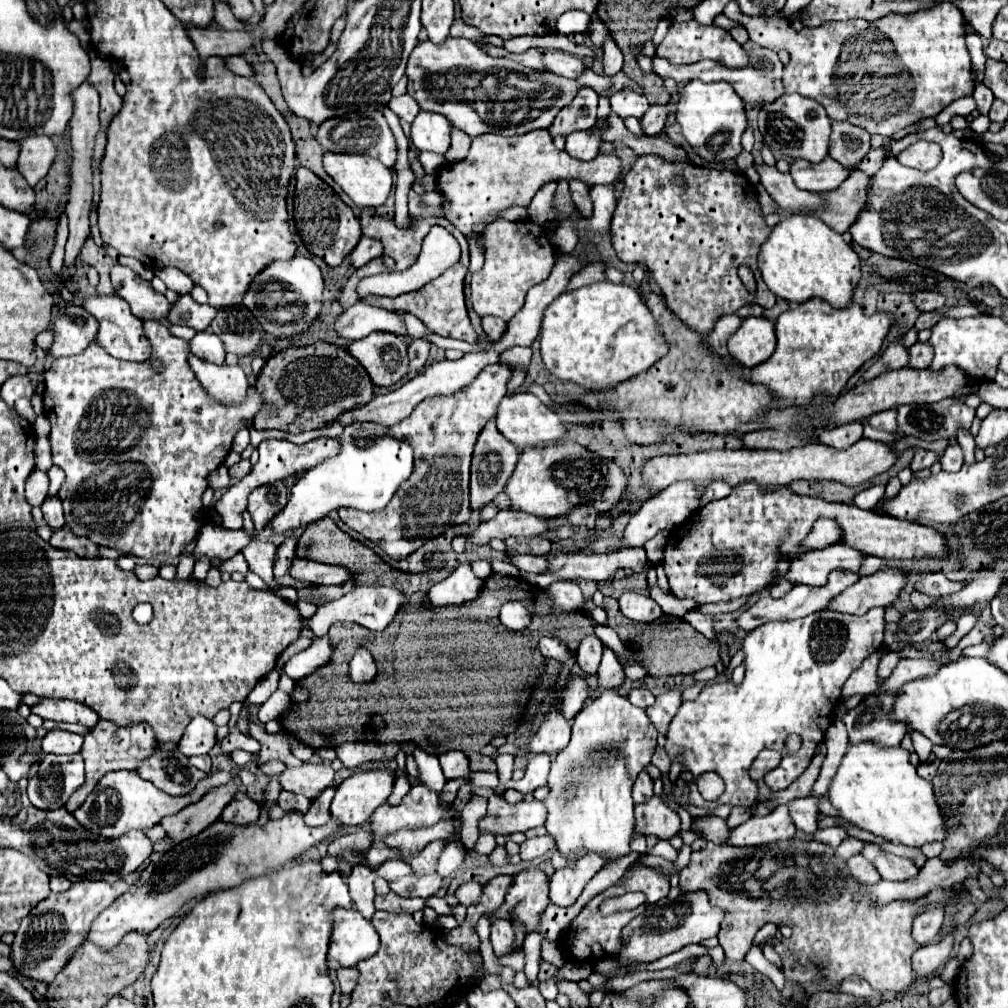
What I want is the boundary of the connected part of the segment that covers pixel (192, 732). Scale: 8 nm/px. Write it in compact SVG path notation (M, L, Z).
M194 716L192 722L186 726L182 740L178 742L180 752L186 756L208 754L216 744L216 730L218 726L210 718Z

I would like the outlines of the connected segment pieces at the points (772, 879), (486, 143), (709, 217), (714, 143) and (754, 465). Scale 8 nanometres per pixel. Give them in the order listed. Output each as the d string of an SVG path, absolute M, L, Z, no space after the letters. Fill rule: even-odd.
M798 838L744 848L708 842L704 850L692 852L690 864L680 872L682 892L702 888L714 904L728 912L718 932L728 962L738 964L744 960L754 934L764 924L786 924L794 932L778 948L784 974L786 980L800 982L808 994L820 990L834 992L838 984L852 974L864 978L878 992L906 990L914 978L910 956L920 948L920 944L912 944L912 918L928 902L944 904L952 896L952 890L934 888L920 902L894 902L876 910L870 908L868 898L858 900L856 890L860 886L860 882L852 882L846 862L834 858L834 848L816 840L802 842ZM806 884L810 886L810 902L798 910L792 902L802 900Z
M532 130L520 136L484 134L472 140L470 152L460 162L450 162L436 172L438 192L446 206L444 218L454 224L466 238L474 236L484 246L482 232L476 232L476 224L486 218L498 218L498 214L510 206L528 206L534 194L546 182L580 180L586 186L616 184L622 178L622 160L616 154L598 154L594 160L576 160L564 150L556 150L548 130Z
M654 154L640 156L624 176L624 190L612 216L612 246L618 258L626 264L642 264L660 288L668 310L700 336L708 334L720 316L734 314L750 302L758 302L762 308L774 306L776 296L768 290L756 266L758 250L768 234L770 228L760 212L754 186L744 174L696 168L686 162L666 162ZM742 264L754 272L758 284L756 296L748 294L738 278L738 266Z
M688 82L678 102L676 122L680 124L682 136L688 140L692 150L706 162L736 160L736 156L742 152L740 136L746 128L744 102L728 82Z
M868 438L858 440L848 450L836 452L830 446L820 444L818 440L808 442L800 448L790 448L786 452L760 452L760 450L708 450L694 454L678 454L678 456L658 456L644 460L640 476L642 488L652 496L662 492L674 482L692 480L700 490L706 490L712 482L722 480L730 486L738 486L746 480L754 480L760 486L790 486L794 480L834 480L844 486L858 486L868 482L870 478L886 472L896 460L896 452L882 442L874 442Z

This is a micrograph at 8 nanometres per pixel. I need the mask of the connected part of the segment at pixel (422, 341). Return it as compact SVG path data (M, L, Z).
M418 338L408 344L408 374L418 374L424 370L424 364L428 360L428 350L430 350L430 340L428 338Z

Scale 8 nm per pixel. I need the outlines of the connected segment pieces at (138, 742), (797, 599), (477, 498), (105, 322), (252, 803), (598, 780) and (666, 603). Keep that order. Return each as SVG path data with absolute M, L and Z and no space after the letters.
M100 720L94 726L94 730L90 730L90 734L84 738L84 746L82 746L82 756L84 756L84 762L86 762L86 782L66 802L66 810L74 812L86 800L86 796L94 790L94 786L98 784L98 780L106 772L112 772L112 770L134 770L140 760L144 760L144 758L148 758L152 754L154 746L156 746L154 732L144 722L118 726L118 724L112 724L110 720Z
M836 570L836 572L832 572L832 574L828 576L826 586L816 588L816 586L798 584L798 586L794 586L786 596L782 596L782 598L778 598L778 600L776 600L776 598L770 598L770 596L760 598L760 600L754 602L746 612L740 612L740 616L738 616L734 622L738 624L738 628L742 628L742 630L746 630L746 632L752 632L754 628L758 628L758 626L762 626L762 624L766 624L766 622L770 622L770 620L794 620L794 618L808 616L808 614L812 614L812 612L816 612L816 610L826 610L828 604L830 604L840 592L844 592L846 588L850 588L852 584L856 584L858 578L860 578L860 576L854 574L854 572Z
M496 418L488 420L488 424L484 426L484 430L478 436L476 448L474 448L474 456L472 456L472 480L470 480L470 502L472 508L478 510L486 504L490 504L494 500L496 494L502 492L504 484L508 482L508 478L514 472L514 466L518 462L518 448L506 440L498 428L496 428Z
M94 294L94 296L86 296L82 300L82 306L98 320L100 330L98 330L96 340L100 342L100 346L110 356L120 358L120 360L132 360L132 362L140 362L140 360L146 360L150 356L150 344L148 344L148 340L146 340L146 336L142 332L142 320L132 316L126 300L122 300L116 294L112 294L112 296Z
M240 794L224 808L220 818L226 822L236 822L236 824L256 822L260 818L260 804L248 794Z
M604 690L598 698L586 700L572 722L568 748L552 760L550 794L544 800L548 808L546 830L554 836L558 850L562 854L578 852L568 864L584 852L606 852L610 860L630 852L628 844L634 834L632 784L640 768L650 764L656 738L658 732L646 712L630 704L620 692Z
M650 588L650 592L652 592L652 598L654 598L654 600L660 604L660 608L664 610L664 614L668 614L668 616L682 618L690 608L698 606L698 604L692 602L692 600L678 600L678 598L674 598L672 594L662 594L658 588Z

